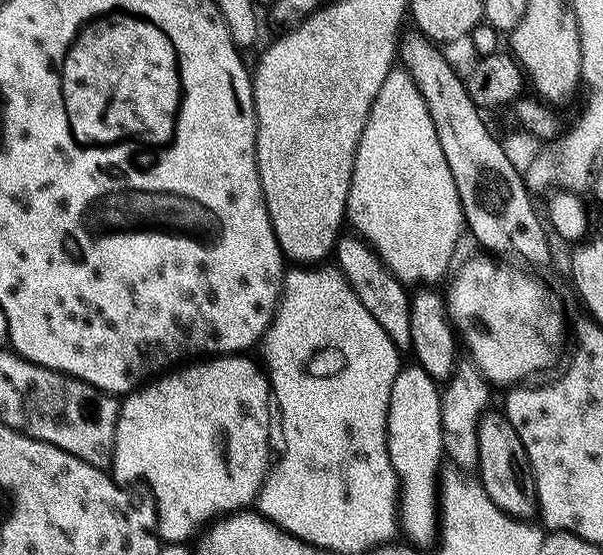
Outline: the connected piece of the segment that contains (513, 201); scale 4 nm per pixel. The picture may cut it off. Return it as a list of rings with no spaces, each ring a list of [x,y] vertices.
[[[406,30],[398,41],[397,59],[401,61],[410,77],[416,82],[424,102],[428,106],[428,114],[432,114],[432,126],[436,126],[436,138],[440,138],[440,150],[444,150],[444,158],[448,158],[448,166],[452,170],[452,178],[456,182],[456,190],[462,203],[462,217],[465,227],[483,244],[490,254],[507,252],[510,256],[519,256],[527,265],[546,264],[550,260],[550,240],[547,225],[543,217],[534,209],[532,193],[526,187],[526,181],[520,168],[510,161],[506,148],[490,133],[488,125],[482,121],[483,113],[472,102],[466,89],[466,81],[442,57],[442,52],[435,41],[428,39],[417,30]]]

